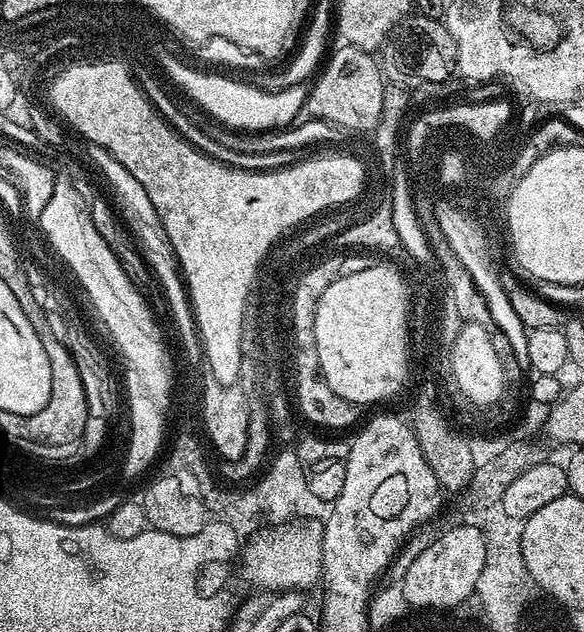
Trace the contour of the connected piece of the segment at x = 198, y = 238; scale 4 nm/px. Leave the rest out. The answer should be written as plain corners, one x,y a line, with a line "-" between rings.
100,65
93,71
68,73
59,79
59,88
53,93
59,99
61,116
71,122
75,131
87,138
88,144
95,144
107,150
136,177
138,184
148,193
161,223
165,227
172,249
178,259
178,269
182,272
191,311
198,331
199,343
203,351
211,356
211,367
219,371
221,377
235,373
235,347
239,347
239,315
243,315
243,295
247,295
247,282
251,279
253,260
259,259
267,243
275,240
275,235
283,232
295,219
303,219
323,203
340,203
345,197
355,195
361,183
357,165
348,159
321,161
317,157
292,162
288,171
278,175
273,169
268,175
239,175
239,171
223,171
207,159
199,159
191,147
183,147
147,106
141,105
139,91
125,81
117,69

